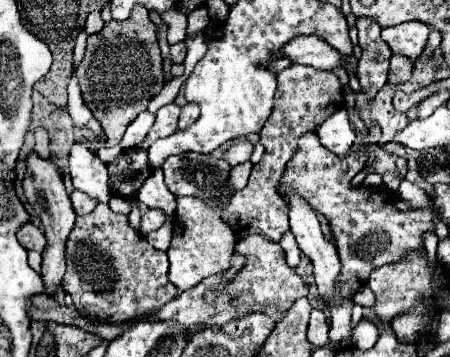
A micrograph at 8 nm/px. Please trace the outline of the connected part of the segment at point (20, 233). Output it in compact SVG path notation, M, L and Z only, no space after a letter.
M26 222L24 226L20 226L20 228L16 230L16 236L18 236L20 244L22 244L26 250L42 252L44 246L46 246L46 238L44 238L42 230L38 230L32 222Z

